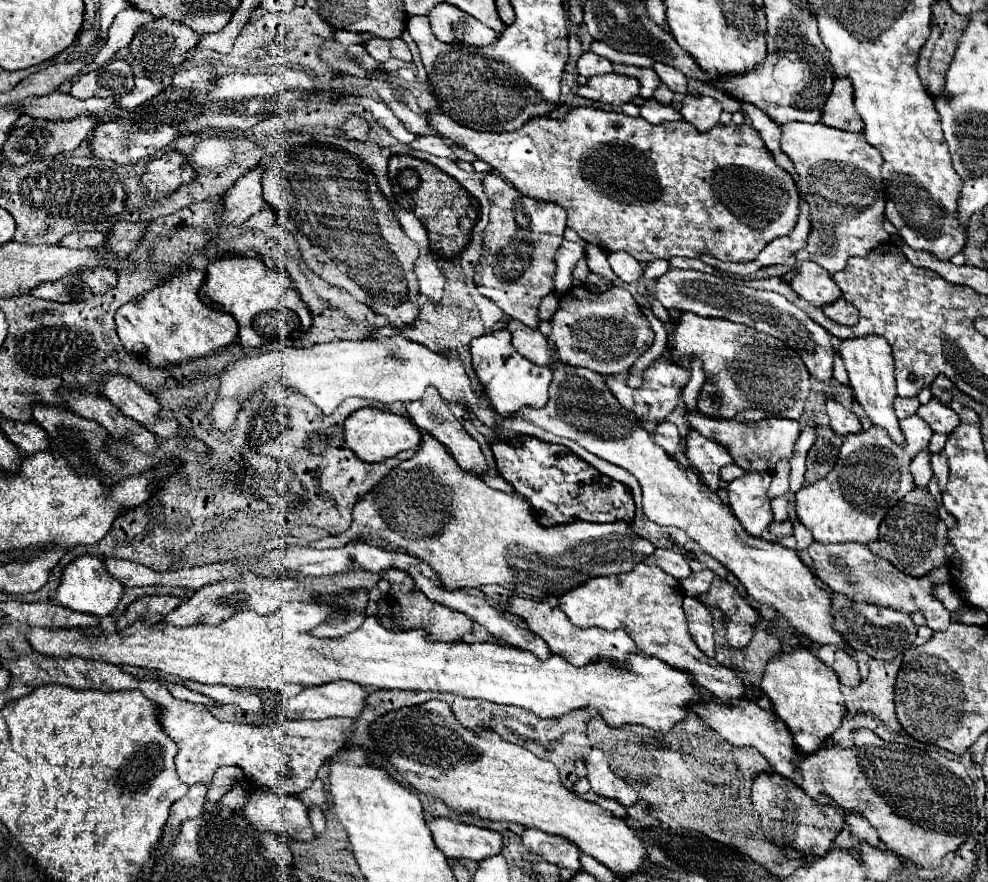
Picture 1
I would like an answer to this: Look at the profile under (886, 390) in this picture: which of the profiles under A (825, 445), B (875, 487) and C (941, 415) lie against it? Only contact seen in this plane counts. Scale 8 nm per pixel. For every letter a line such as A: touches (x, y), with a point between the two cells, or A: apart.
A: apart
B: touches (889, 435)
C: apart

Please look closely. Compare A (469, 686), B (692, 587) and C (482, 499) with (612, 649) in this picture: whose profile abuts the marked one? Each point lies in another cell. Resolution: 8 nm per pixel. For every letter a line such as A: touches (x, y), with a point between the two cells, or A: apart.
A: touches (593, 658)
B: apart
C: touches (529, 597)

